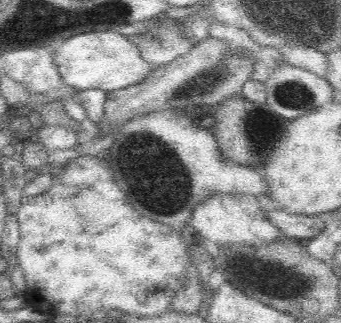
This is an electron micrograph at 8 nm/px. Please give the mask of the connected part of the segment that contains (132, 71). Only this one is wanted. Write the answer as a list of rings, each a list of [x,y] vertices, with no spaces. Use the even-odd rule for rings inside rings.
[[[91,31],[75,35],[53,51],[53,63],[59,69],[63,83],[77,91],[121,91],[125,87],[141,83],[153,71],[153,65],[145,61],[145,57],[135,47],[133,39],[123,37],[117,31]]]

